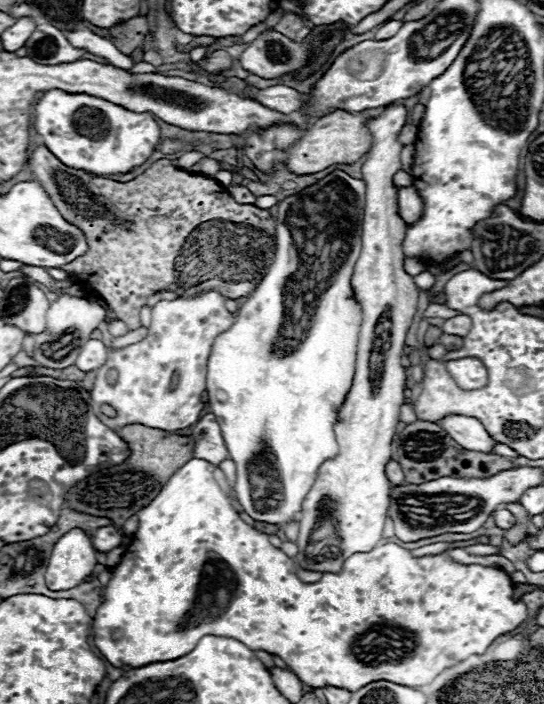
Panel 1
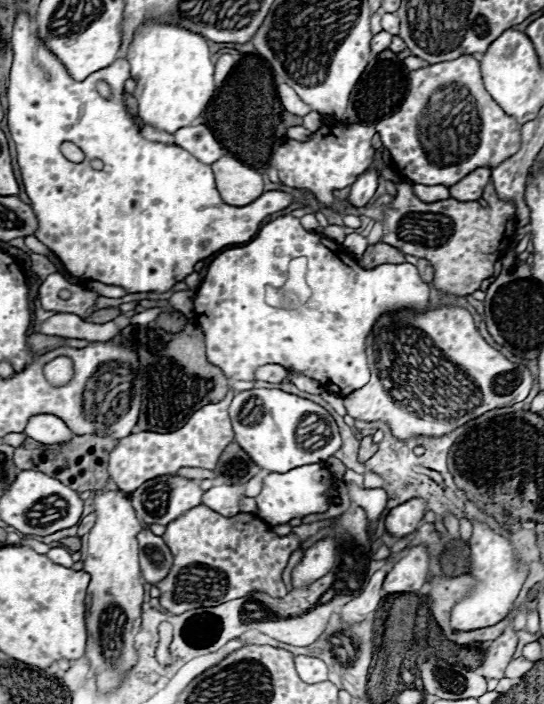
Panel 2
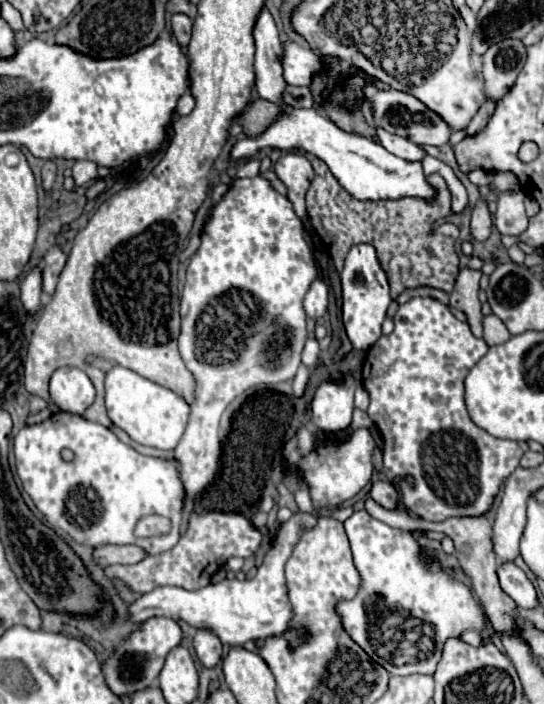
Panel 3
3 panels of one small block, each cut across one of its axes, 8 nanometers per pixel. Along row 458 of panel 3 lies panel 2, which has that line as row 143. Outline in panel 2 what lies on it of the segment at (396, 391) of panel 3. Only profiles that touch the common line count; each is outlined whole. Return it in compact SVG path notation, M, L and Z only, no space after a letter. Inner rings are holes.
M466 54L410 72L410 92L398 112L376 124L400 176L426 186L456 184L474 168L494 168L520 148L520 124L486 92L480 62Z

